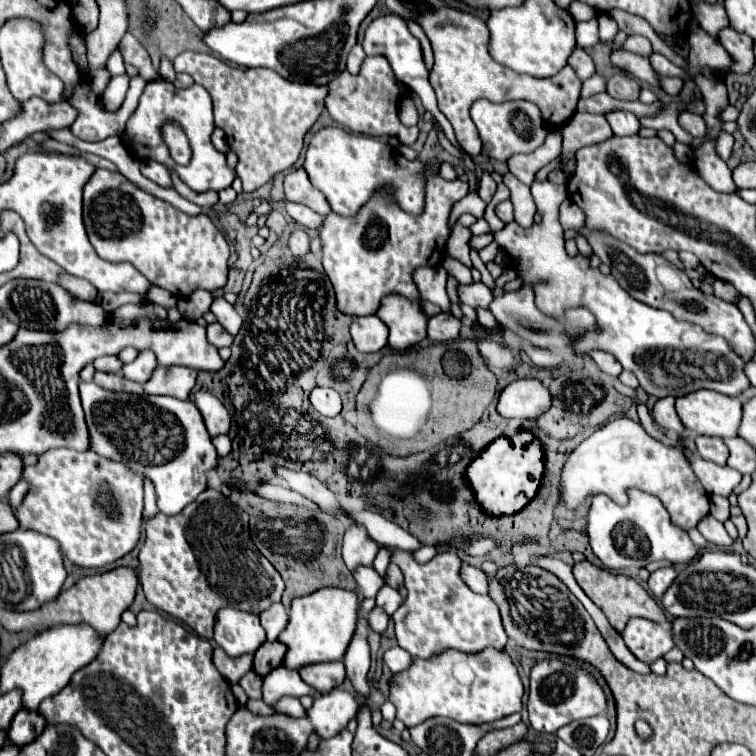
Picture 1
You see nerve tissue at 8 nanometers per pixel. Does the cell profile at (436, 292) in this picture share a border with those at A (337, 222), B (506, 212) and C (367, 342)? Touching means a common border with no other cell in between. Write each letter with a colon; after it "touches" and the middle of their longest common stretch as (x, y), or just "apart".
A: touches (412, 277)
B: apart
C: apart

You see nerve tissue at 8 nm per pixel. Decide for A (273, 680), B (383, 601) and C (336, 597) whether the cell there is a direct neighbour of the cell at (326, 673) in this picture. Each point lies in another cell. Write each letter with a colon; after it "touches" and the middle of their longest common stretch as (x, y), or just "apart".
A: touches (308, 683)
B: apart
C: touches (320, 662)

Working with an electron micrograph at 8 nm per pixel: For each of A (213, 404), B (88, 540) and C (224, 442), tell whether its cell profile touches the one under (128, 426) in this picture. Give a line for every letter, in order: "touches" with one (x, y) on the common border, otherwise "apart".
A: touches (202, 419)
B: touches (116, 461)
C: touches (215, 448)

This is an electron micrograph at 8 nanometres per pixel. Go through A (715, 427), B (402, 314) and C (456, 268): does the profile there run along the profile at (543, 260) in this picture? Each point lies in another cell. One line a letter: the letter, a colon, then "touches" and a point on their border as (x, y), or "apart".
A: touches (710, 390)
B: apart
C: apart

